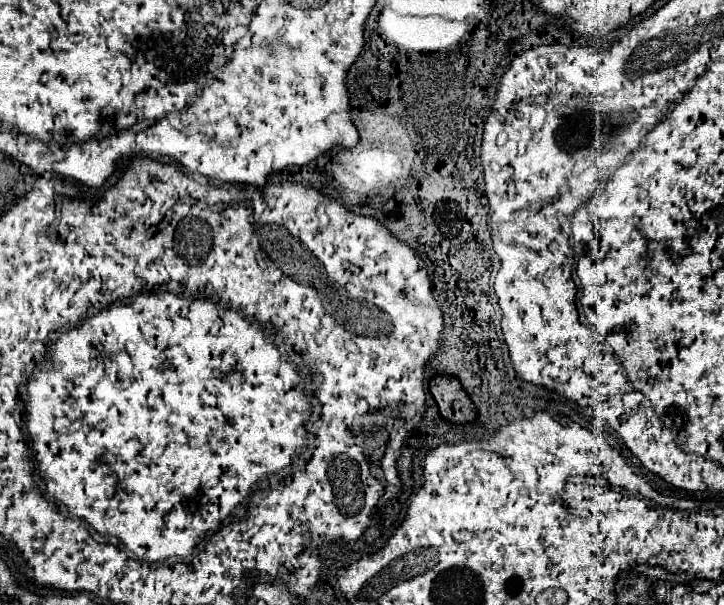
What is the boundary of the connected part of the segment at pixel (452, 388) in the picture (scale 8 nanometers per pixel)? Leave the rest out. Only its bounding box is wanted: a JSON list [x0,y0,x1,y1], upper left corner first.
[431,376,477,424]

